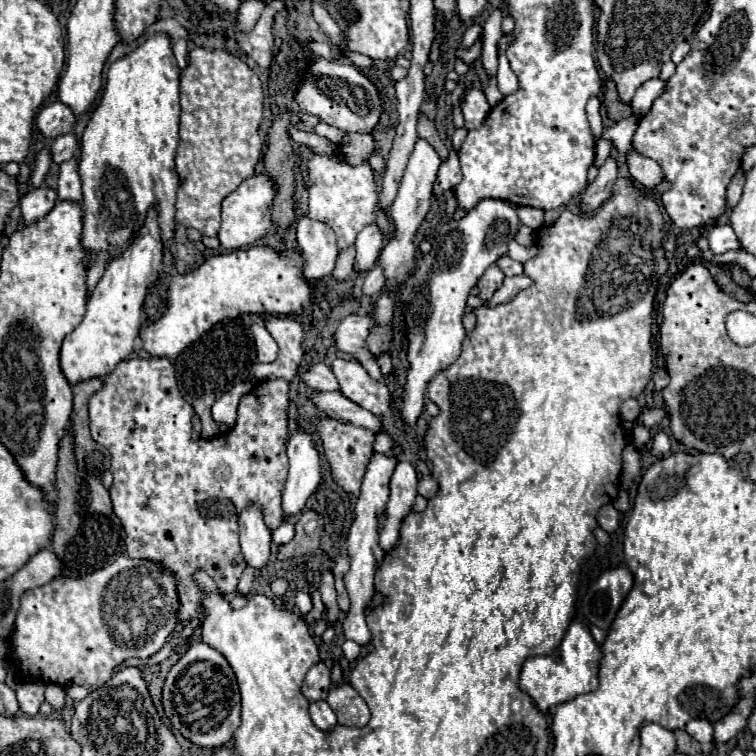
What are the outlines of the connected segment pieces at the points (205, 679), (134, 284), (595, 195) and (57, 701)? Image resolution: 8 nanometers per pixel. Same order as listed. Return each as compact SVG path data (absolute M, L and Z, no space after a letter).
M204 642L192 644L190 650L172 666L164 682L162 702L172 726L198 746L224 746L240 726L240 690L236 676L228 660Z
M150 210L144 226L124 254L106 264L104 276L92 292L82 322L64 338L60 348L60 368L64 378L74 386L90 378L108 376L134 348L134 340L142 326L142 304L148 288L158 280L162 260L162 240L156 212Z
M608 158L600 170L598 170L598 176L592 184L588 184L588 188L580 194L580 212L582 214L588 214L588 212L594 212L602 202L606 202L610 196L612 196L612 186L618 178L618 168L616 168L616 162L612 158Z
M50 684L46 688L46 702L50 702L54 710L62 710L64 708L64 696L66 696L64 690L58 688L56 684Z

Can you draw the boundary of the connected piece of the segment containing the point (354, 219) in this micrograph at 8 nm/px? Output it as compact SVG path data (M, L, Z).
M310 152L306 166L308 166L308 176L310 176L308 218L324 222L334 230L334 234L338 236L338 250L346 250L346 248L354 246L356 236L368 224L376 224L384 238L392 236L392 232L394 232L392 220L378 206L380 188L374 180L374 170L368 162L352 166L352 164L348 164L346 156L340 152L336 152L336 154Z

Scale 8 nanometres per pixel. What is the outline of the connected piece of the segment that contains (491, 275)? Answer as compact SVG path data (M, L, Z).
M492 264L486 272L484 272L484 276L478 280L478 288L480 288L480 298L492 298L492 294L502 286L502 282L504 282L504 272L496 266L496 264Z

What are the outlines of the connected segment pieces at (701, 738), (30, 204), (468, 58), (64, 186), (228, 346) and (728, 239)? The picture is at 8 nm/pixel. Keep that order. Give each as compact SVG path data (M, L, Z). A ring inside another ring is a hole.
M690 720L686 724L686 732L704 746L712 742L712 724L708 720Z
M48 186L34 188L20 198L20 210L26 222L36 222L44 218L54 208L54 204L56 204L56 190Z
M479 38L474 45L466 50L466 49L461 49L458 48L455 52L456 58L460 58L461 60L464 60L467 64L473 64L474 61L481 56L482 53L482 43L483 40L482 38Z
M76 158L60 164L60 180L58 180L58 200L66 202L80 202L80 176L78 176L78 162Z
M236 318L234 322L220 322L202 338L192 342L176 360L172 360L176 368L176 378L180 392L186 402L194 408L194 412L200 416L202 422L202 440L212 440L218 436L218 424L210 416L212 404L222 396L222 390L228 392L228 388L238 380L244 382L252 376L252 366L256 362L256 350L254 340L248 332L248 324L244 324L242 318Z
M716 224L712 228L712 232L708 234L708 242L710 242L710 250L714 254L722 254L722 252L728 252L728 250L740 248L736 234L734 234L730 224Z

